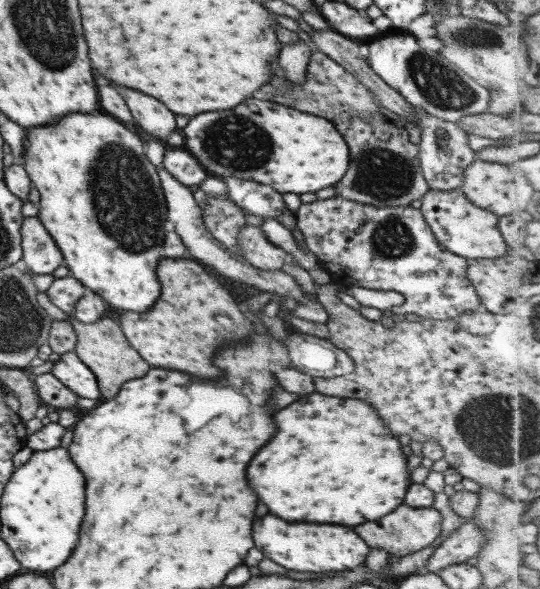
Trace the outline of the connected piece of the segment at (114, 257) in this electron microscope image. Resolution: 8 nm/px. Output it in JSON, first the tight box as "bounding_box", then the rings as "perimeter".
{"bounding_box":[20,110,168,313],"perimeter":[[[97,110],[92,114],[72,112],[70,115],[59,117],[53,124],[28,128],[25,130],[25,141],[27,141],[27,144],[24,146],[20,164],[26,172],[26,176],[30,179],[31,186],[39,193],[39,201],[36,204],[36,216],[60,250],[63,263],[67,267],[69,275],[79,281],[88,291],[96,292],[114,309],[140,313],[140,311],[146,311],[148,307],[152,307],[154,299],[160,293],[160,285],[158,285],[158,281],[154,277],[154,267],[156,267],[156,263],[161,258],[159,249],[165,236],[164,231],[168,228],[166,224],[167,207],[160,181],[158,181],[158,175],[156,175],[156,167],[145,156],[142,137],[130,132],[120,121],[115,120],[112,116]]]}

